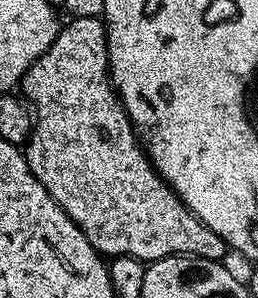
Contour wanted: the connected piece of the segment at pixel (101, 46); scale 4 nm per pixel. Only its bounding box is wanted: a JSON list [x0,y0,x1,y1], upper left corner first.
[21,16,229,261]

